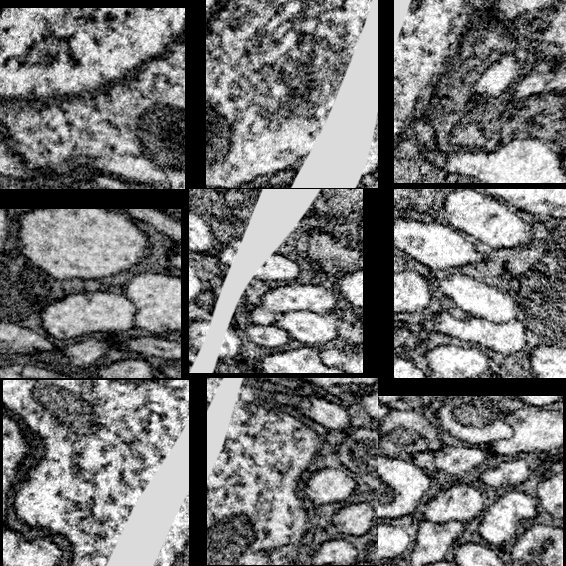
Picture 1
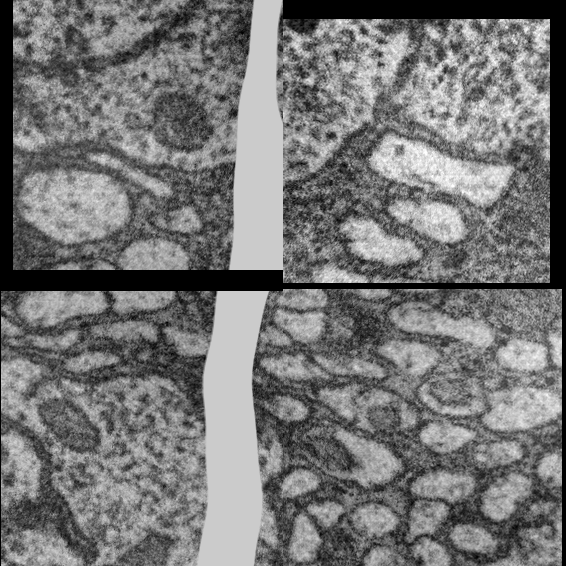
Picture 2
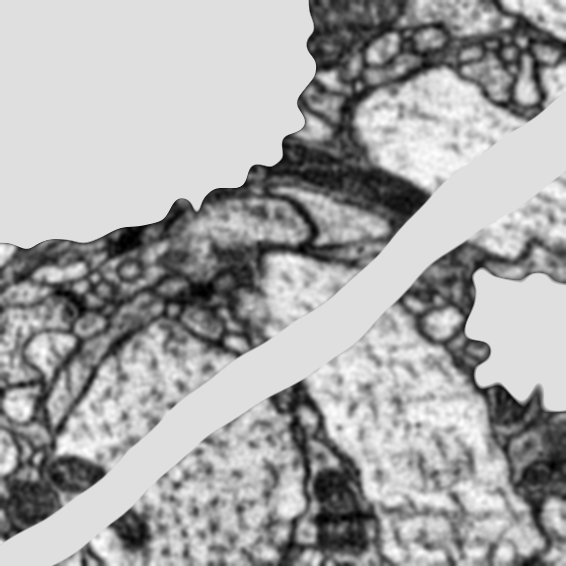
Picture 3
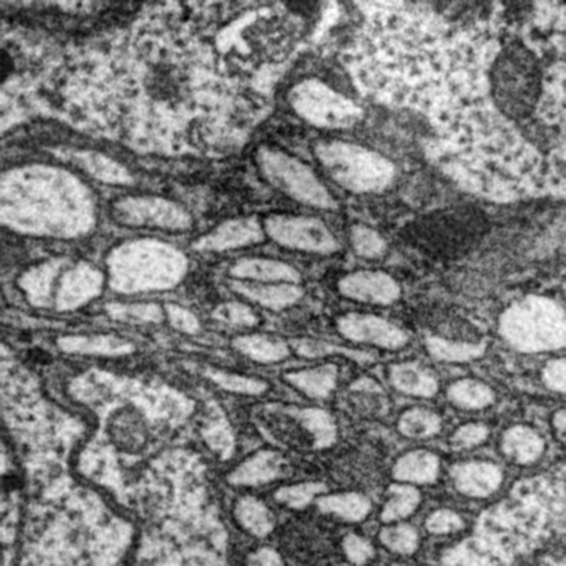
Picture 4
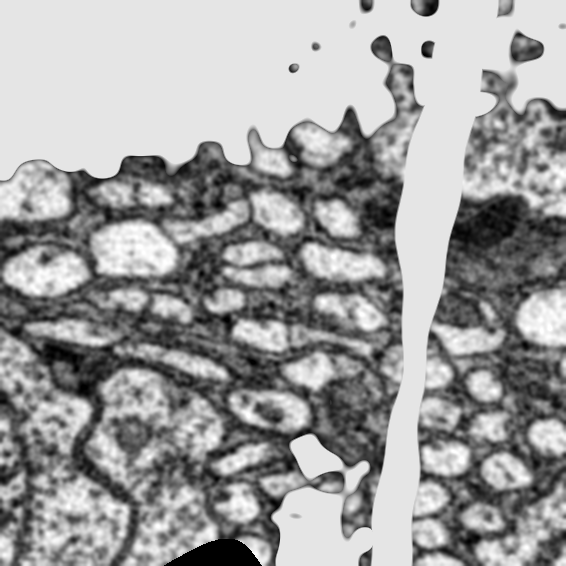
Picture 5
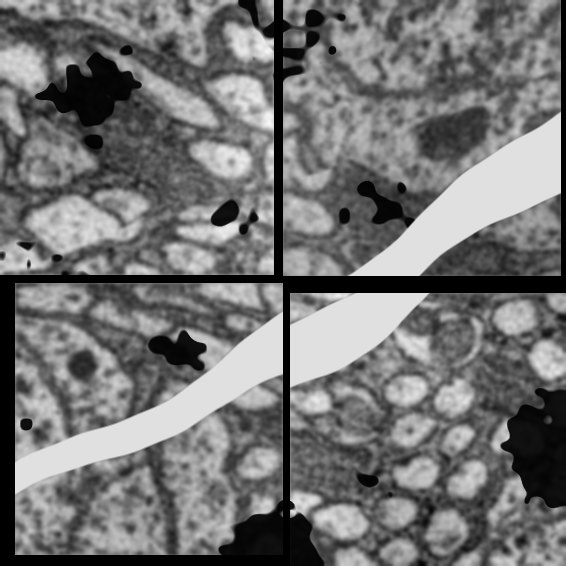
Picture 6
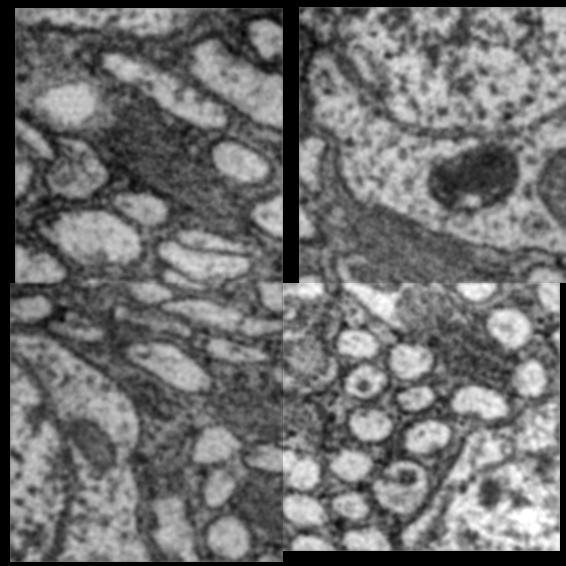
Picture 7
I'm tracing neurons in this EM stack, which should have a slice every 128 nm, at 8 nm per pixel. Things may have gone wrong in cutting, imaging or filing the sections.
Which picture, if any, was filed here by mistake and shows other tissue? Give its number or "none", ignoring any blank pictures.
3

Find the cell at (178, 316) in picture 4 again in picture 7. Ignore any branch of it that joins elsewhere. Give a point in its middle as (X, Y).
(145, 291)

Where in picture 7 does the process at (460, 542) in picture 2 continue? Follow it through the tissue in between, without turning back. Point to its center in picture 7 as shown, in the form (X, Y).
(403, 487)

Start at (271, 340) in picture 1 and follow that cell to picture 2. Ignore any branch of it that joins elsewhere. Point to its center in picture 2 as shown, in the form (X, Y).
(268, 335)

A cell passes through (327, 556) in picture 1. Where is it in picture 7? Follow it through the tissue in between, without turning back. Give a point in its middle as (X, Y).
(219, 487)

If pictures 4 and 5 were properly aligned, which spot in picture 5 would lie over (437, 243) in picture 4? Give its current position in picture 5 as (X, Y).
(474, 243)

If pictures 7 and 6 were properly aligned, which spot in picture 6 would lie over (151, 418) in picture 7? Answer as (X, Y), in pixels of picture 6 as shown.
(161, 394)

